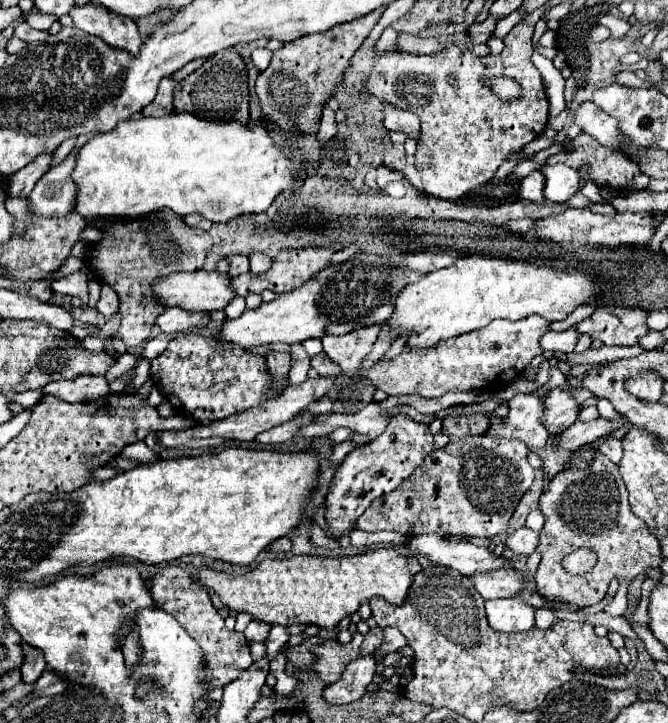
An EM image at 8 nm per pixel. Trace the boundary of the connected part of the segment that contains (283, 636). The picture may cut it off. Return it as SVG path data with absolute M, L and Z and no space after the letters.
M273 624L271 626L271 632L269 632L269 638L267 638L267 658L271 660L279 650L281 646L289 640L289 634L287 634L287 626L283 624Z

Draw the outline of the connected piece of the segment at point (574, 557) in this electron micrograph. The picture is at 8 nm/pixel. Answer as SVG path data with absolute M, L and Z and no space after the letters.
M577 548L573 550L571 554L567 554L563 560L561 560L561 566L567 574L571 576L585 576L593 570L597 562L597 554L589 548Z

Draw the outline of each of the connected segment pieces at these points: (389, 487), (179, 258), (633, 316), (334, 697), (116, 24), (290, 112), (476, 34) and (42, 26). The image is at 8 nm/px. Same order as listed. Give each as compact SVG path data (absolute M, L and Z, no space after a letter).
M407 414L393 416L381 436L349 452L341 462L325 502L327 506L325 520L329 524L329 534L339 536L341 532L347 532L377 496L393 492L405 478L409 478L423 464L423 460L431 452L433 452L433 434L429 430L429 424L415 422Z
M161 208L143 218L129 220L129 224L111 224L103 230L103 240L89 246L85 260L95 280L111 286L121 300L121 328L115 332L117 338L123 338L127 346L137 346L149 338L149 332L165 306L153 294L153 284L161 276L175 272L195 272L203 268L207 246L211 250L213 240L209 232L191 228L169 208Z
M597 306L595 312L575 328L607 346L637 346L649 334L649 310L625 306Z
M371 654L357 656L345 666L341 680L325 688L325 700L331 704L349 704L359 700L367 692L367 686L373 682L377 674L375 668L377 660Z
M87 2L83 6L75 4L69 10L69 14L73 18L75 28L81 28L89 34L103 38L113 48L123 48L123 50L129 50L131 54L139 52L141 36L133 20L125 16L117 16L105 6L99 6L93 2Z
M377 8L367 16L357 20L337 24L325 32L317 32L313 36L301 36L301 40L293 40L293 44L285 44L281 50L273 52L271 64L257 78L257 96L263 108L263 114L283 132L289 134L293 130L315 132L315 122L321 118L321 104L333 94L337 84L341 82L343 70L347 68L349 58L369 36L373 26L379 22L385 8Z
M489 16L485 22L473 24L473 26L471 26L471 40L473 40L473 42L487 42L487 38L493 34L497 22L499 22L497 16Z
M31 12L27 16L27 24L35 30L49 30L51 24L55 22L57 18L53 14L43 14L43 12Z

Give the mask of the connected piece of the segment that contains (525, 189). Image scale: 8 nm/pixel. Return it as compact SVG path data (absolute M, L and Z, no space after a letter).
M531 172L527 178L519 182L519 198L541 202L543 200L543 188L545 188L545 176L541 172Z

